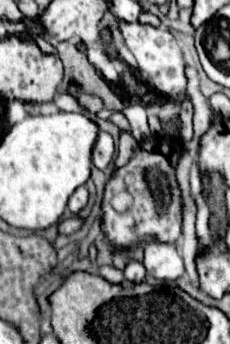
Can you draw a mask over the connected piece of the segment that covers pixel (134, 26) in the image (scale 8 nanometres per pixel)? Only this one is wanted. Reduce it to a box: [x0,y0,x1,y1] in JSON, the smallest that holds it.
[118,20,188,102]

